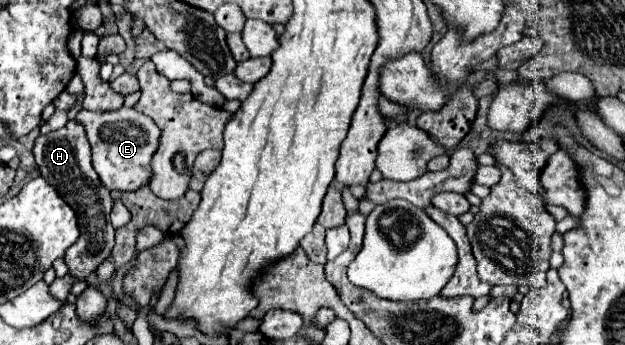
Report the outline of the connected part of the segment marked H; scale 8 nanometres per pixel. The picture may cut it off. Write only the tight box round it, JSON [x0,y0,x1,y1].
[32,120,114,278]

